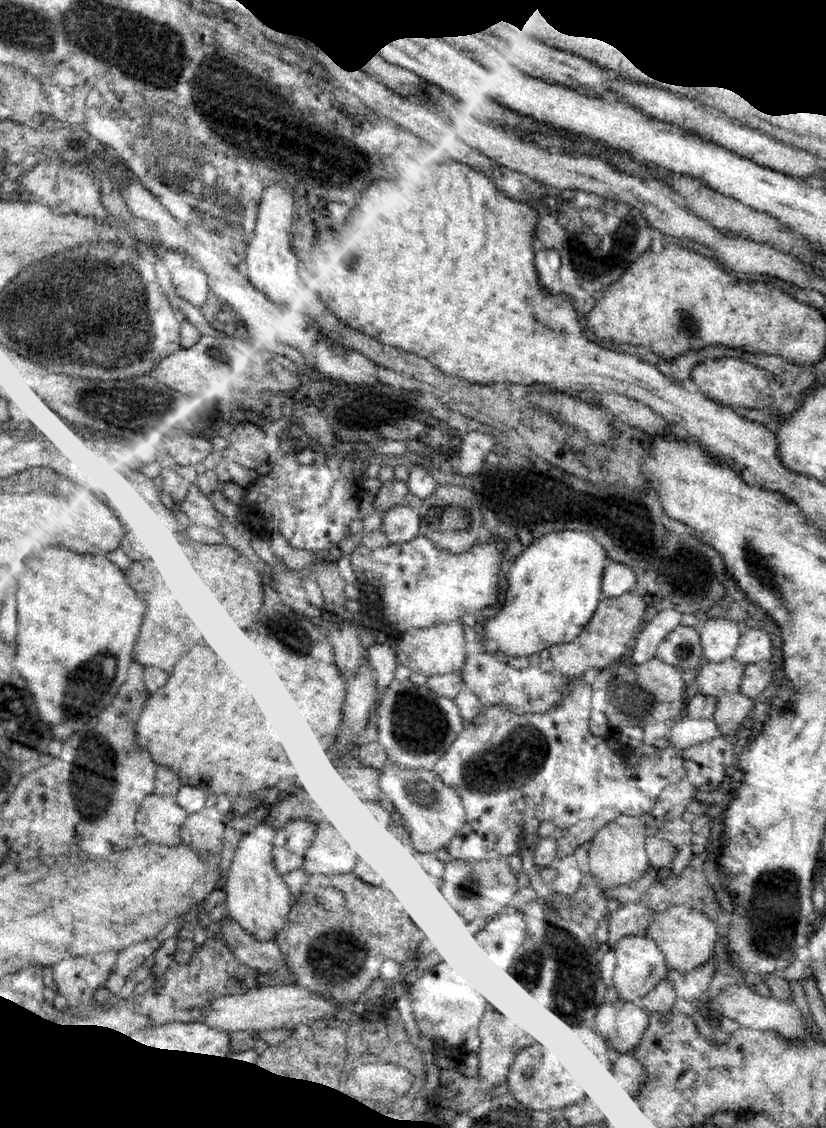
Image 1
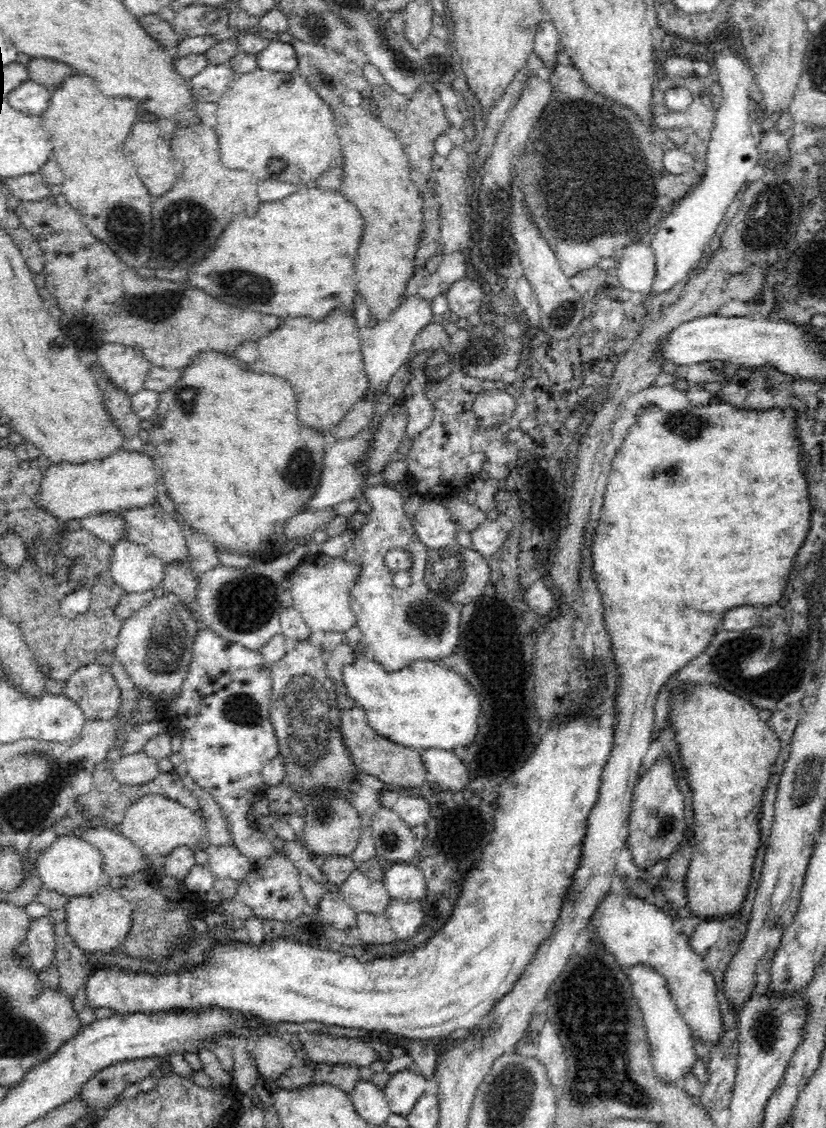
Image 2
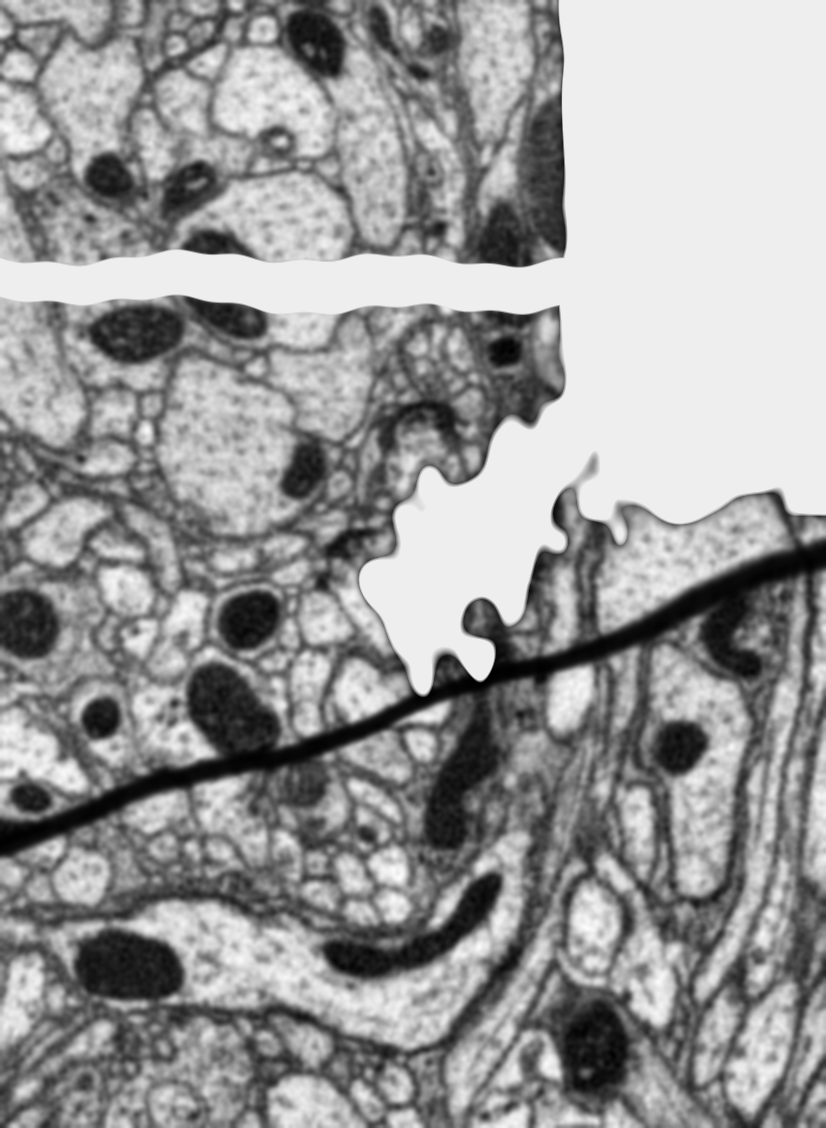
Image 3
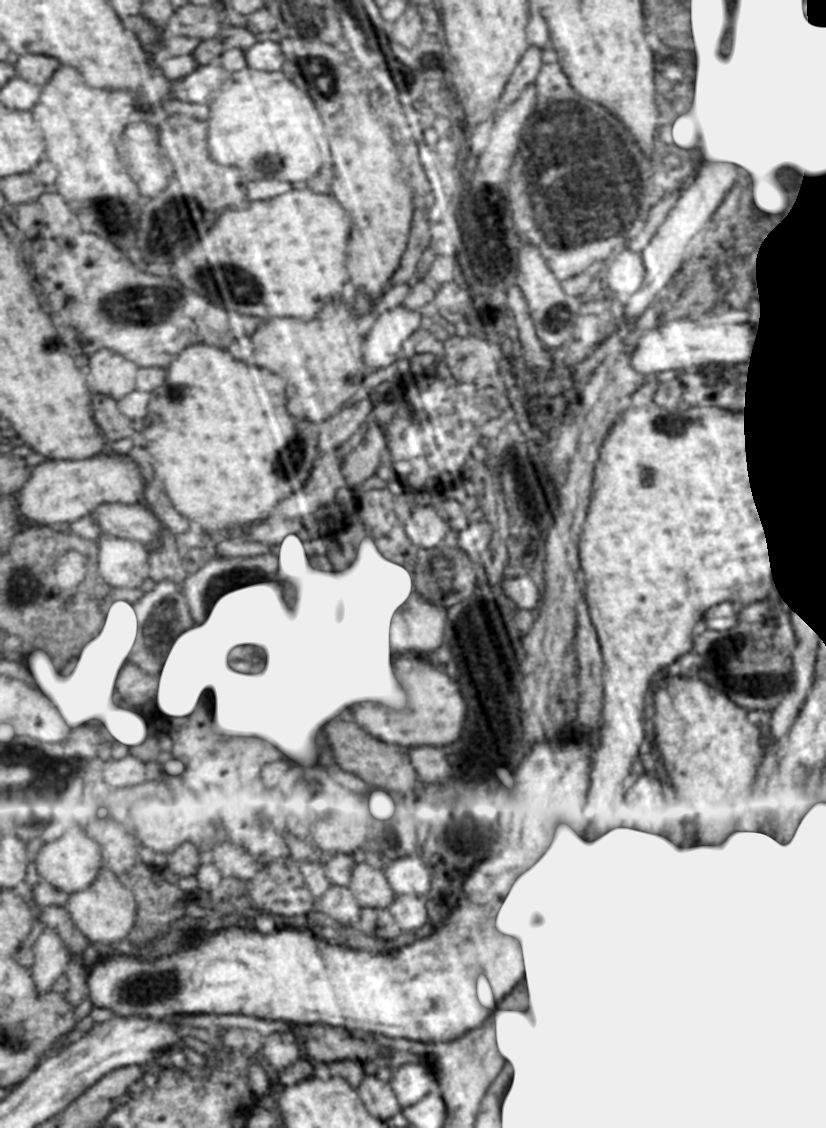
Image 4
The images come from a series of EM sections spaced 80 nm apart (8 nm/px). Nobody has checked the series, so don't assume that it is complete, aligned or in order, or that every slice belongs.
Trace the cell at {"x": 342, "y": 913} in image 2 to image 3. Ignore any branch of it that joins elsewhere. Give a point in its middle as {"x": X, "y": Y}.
{"x": 325, "y": 896}

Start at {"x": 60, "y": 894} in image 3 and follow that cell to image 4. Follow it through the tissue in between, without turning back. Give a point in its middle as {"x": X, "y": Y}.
{"x": 105, "y": 912}

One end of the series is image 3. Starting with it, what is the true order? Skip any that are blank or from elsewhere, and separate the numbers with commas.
3, 1, 4, 2

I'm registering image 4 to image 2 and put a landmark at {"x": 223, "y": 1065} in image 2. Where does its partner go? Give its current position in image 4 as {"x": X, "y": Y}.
{"x": 231, "y": 1065}

